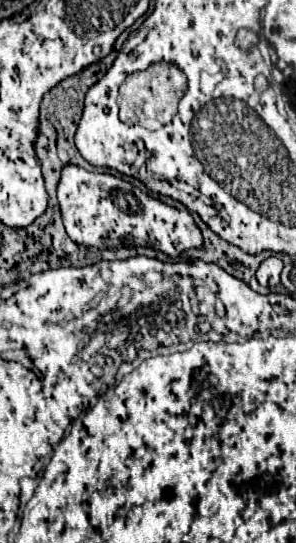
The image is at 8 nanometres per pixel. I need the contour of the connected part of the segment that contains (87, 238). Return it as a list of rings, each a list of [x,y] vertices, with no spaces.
[[[67,165],[57,187],[63,225],[77,245],[97,249],[153,247],[169,257],[179,257],[187,249],[197,249],[203,235],[187,209],[175,209],[143,193],[121,177],[109,173],[91,173],[77,165]]]

